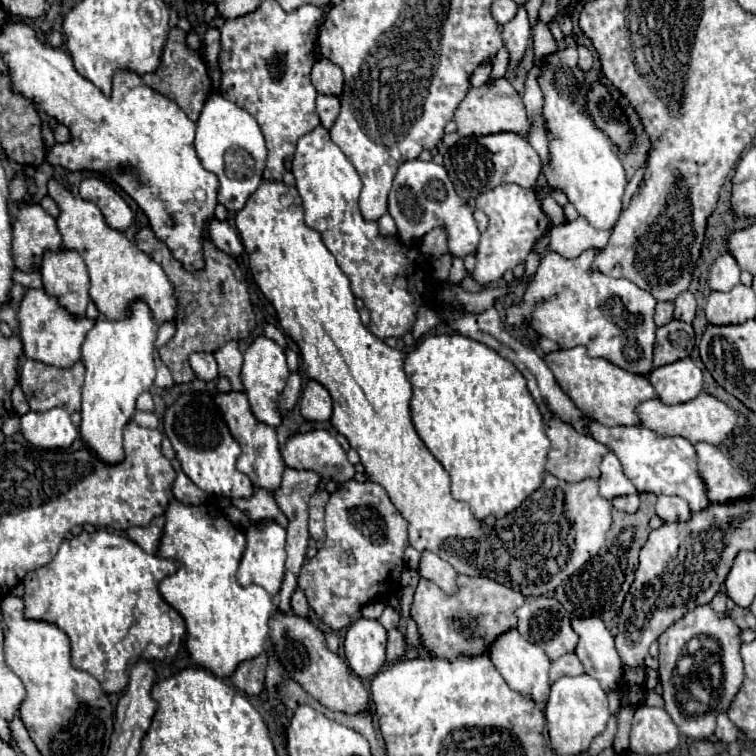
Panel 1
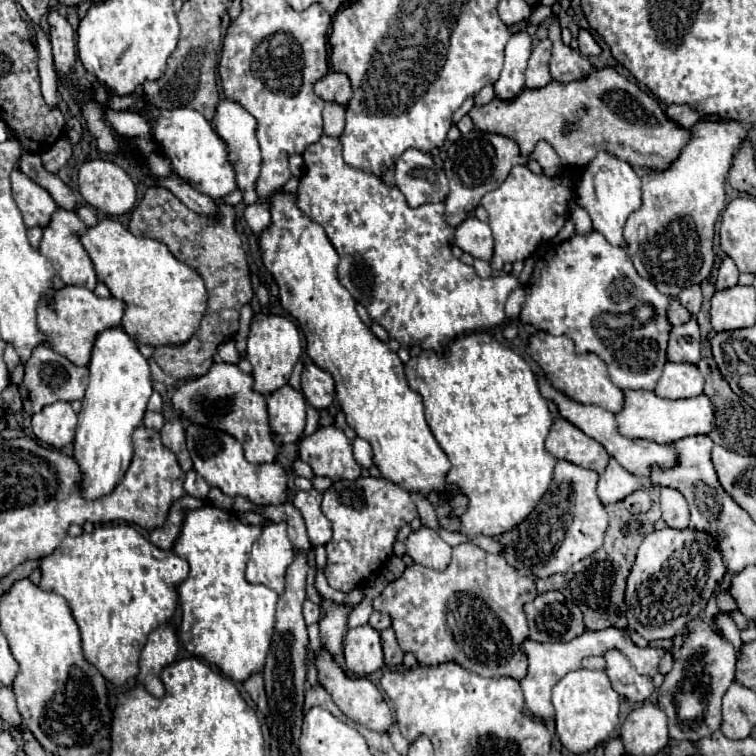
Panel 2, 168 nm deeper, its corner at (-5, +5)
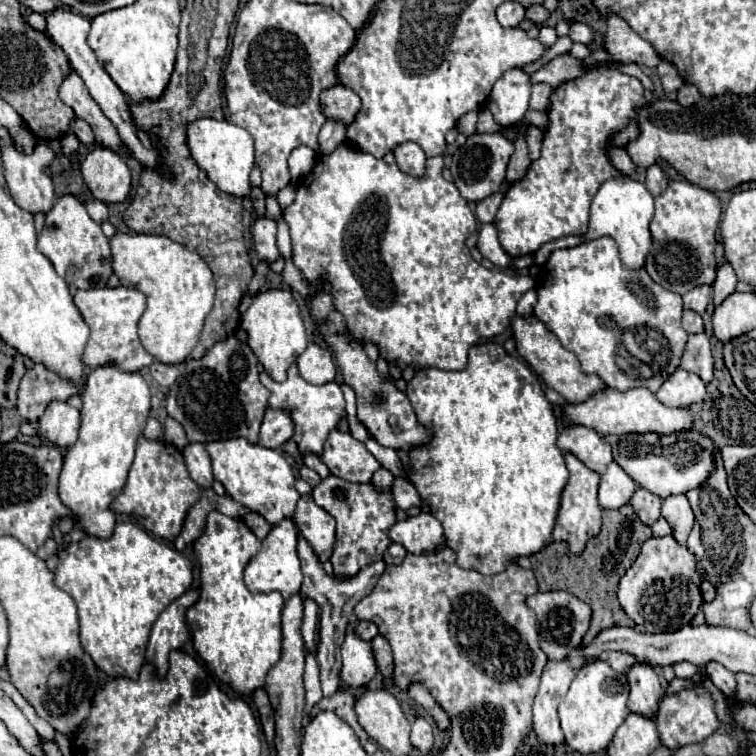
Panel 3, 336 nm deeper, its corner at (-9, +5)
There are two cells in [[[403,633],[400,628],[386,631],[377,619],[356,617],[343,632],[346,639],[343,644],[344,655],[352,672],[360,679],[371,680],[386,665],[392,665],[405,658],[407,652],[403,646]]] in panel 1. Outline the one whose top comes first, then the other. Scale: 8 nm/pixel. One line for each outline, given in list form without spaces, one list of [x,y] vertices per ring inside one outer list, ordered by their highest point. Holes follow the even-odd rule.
[[[361,616],[343,632],[347,664],[360,679],[376,676],[386,666],[387,631],[377,619]]]
[[[400,628],[387,631],[386,665],[392,665],[407,656],[403,646],[403,633]]]

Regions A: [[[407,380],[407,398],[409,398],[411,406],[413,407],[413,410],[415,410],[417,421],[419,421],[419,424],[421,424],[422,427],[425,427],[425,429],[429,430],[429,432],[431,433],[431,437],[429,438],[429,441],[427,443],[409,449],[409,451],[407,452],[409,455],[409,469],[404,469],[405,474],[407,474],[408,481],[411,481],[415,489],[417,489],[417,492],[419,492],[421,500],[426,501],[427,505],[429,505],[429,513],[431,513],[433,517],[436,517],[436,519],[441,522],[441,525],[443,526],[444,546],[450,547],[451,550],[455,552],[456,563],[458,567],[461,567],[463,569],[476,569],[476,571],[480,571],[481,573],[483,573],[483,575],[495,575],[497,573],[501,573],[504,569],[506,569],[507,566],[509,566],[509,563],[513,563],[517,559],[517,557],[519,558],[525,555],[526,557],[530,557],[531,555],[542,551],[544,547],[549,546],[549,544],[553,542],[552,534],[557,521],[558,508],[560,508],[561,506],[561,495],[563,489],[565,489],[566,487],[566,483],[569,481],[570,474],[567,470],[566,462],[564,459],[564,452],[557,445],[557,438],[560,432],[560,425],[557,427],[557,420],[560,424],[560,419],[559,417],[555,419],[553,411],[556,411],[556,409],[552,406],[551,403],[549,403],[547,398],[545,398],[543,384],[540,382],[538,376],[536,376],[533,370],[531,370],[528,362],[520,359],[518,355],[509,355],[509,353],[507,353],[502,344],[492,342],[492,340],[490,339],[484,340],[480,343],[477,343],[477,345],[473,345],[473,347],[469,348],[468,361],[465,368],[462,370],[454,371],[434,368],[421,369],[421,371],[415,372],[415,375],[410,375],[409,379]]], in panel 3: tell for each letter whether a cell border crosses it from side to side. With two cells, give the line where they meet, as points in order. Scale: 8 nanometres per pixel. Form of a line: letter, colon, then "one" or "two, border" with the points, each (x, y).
A: one

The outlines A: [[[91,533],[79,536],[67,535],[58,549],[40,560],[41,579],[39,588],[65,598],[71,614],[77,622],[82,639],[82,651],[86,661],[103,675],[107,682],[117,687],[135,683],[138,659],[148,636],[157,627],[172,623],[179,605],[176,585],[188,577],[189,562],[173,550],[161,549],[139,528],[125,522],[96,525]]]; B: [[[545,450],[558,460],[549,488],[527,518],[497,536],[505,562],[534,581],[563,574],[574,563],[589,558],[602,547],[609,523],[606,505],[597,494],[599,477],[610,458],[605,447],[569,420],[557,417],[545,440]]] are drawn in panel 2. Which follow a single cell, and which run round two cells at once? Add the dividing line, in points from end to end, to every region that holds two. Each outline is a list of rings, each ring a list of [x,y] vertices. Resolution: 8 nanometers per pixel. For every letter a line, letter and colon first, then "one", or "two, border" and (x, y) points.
A: one
B: two, border (558, 460), (568, 460), (584, 468), (591, 468), (599, 476)

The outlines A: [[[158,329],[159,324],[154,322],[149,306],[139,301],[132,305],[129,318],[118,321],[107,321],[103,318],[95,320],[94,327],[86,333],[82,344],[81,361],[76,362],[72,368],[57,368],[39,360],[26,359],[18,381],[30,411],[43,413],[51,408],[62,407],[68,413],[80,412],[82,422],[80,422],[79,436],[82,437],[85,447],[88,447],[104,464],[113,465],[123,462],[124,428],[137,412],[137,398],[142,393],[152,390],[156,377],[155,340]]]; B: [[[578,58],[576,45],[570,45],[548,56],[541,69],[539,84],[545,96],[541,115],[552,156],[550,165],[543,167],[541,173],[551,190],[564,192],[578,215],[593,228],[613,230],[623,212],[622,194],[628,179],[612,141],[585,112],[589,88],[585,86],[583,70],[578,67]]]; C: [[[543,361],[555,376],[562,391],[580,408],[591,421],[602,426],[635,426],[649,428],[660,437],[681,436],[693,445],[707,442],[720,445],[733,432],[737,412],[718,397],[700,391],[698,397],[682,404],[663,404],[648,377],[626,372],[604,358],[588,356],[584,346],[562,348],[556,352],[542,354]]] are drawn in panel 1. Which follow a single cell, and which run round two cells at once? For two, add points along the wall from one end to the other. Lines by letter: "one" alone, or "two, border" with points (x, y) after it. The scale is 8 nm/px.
A: two, border (82, 360), (84, 380), (79, 411)
B: one
C: two, border (657, 397), (644, 399), (635, 408), (639, 424)

